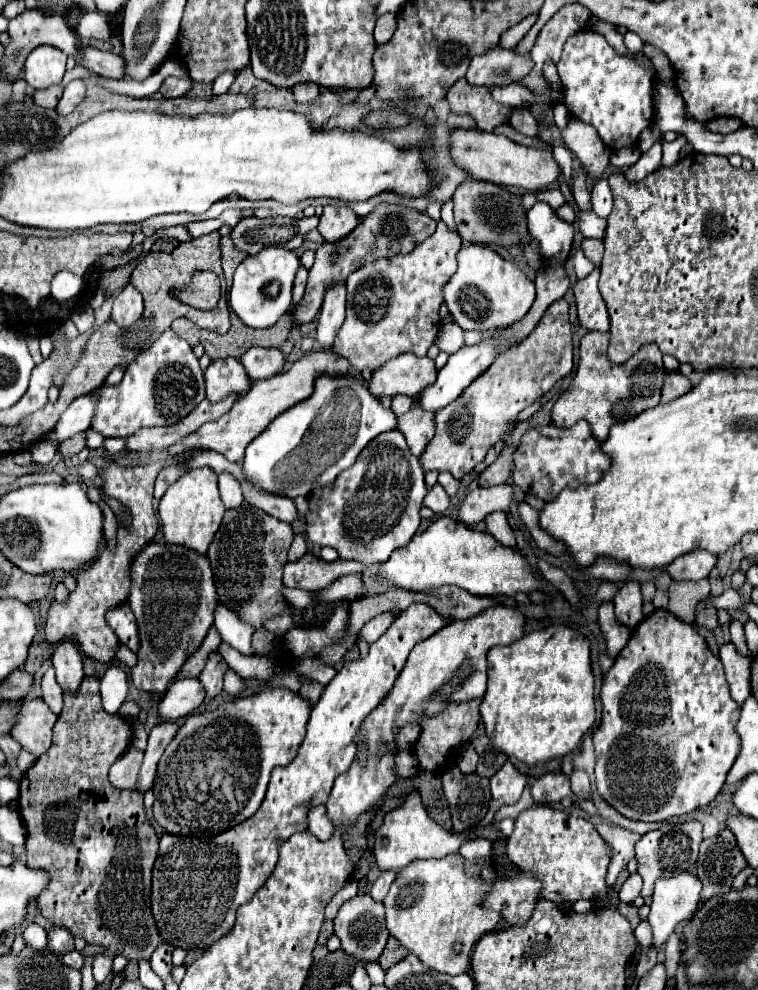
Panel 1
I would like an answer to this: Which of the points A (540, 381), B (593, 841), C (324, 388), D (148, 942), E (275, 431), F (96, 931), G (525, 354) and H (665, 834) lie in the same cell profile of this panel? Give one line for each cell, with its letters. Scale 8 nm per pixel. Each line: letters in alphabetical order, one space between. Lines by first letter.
A G
B
C E
D F
H

